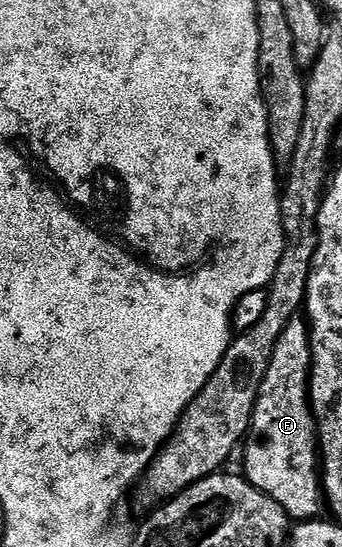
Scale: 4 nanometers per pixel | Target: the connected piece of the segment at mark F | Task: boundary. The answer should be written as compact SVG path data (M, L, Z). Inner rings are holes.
M305 317L288 320L276 348L272 364L264 372L264 384L256 400L250 432L244 439L244 477L264 491L294 520L314 520L324 510L320 481L320 454L316 449L316 423L310 409L310 327Z

